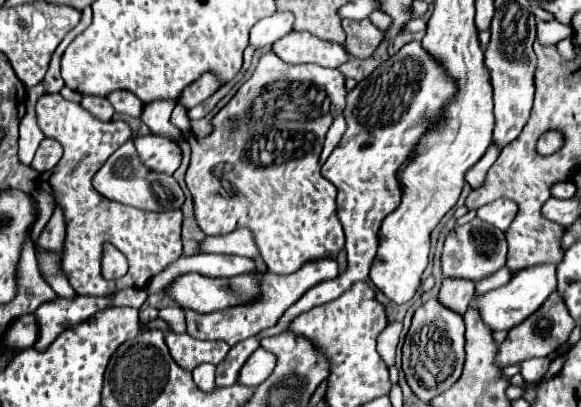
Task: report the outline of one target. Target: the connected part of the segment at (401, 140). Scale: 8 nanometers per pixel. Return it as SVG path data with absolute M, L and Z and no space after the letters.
M408 42L404 48L400 48L392 58L388 58L384 64L380 64L368 78L358 82L354 90L346 96L346 108L344 118L348 122L348 128L344 132L344 138L334 148L330 158L322 166L322 176L330 180L338 188L336 208L338 218L342 222L344 234L346 234L346 252L348 252L348 268L338 274L338 278L320 282L304 294L294 306L290 306L280 322L252 338L246 338L244 342L238 342L230 348L224 362L216 366L216 386L232 386L236 384L238 372L242 364L248 360L248 356L258 348L260 338L280 334L286 330L288 322L296 318L302 312L308 312L314 306L326 304L336 300L340 294L344 294L354 282L368 280L370 264L378 250L378 230L386 214L390 214L400 204L400 184L396 180L396 170L400 164L410 156L414 144L418 138L426 132L428 120L436 116L436 110L452 98L456 86L450 78L444 76L442 68L422 50L420 42Z

